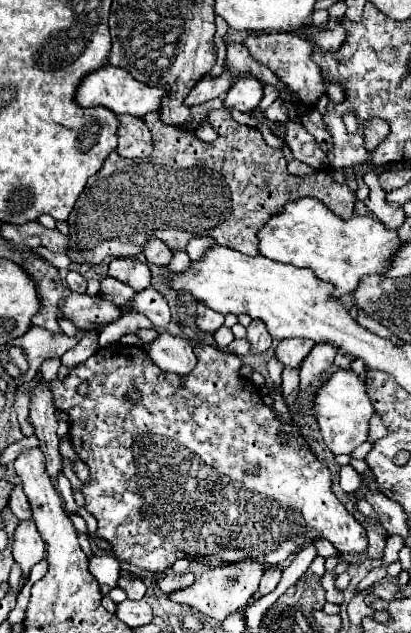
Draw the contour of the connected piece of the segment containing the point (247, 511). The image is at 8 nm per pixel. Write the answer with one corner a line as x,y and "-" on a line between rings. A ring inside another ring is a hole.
113,343
107,347
101,347
95,355
91,355
85,363
77,365
65,381
57,379
51,383
51,391
55,395
55,407
63,409
69,413
71,419
71,429
69,429
69,439
79,453
81,461
89,467
91,479
89,483
83,485
83,495
85,495
85,509
97,519
97,539
105,539
111,547
113,553
119,561
125,561
129,565
135,565
139,569
147,569
151,573
163,573
165,569
171,567
171,559
181,559
181,555
197,555
197,545
211,545
211,531
213,529
233,529
235,525
253,525
253,521
327,521
327,539
335,543
335,549
339,553
347,555
359,555
367,549
367,533
361,523
345,509
345,505
337,499
337,495
331,491
331,473
325,463
317,461
301,435
293,431
291,425
281,423
275,413
263,403
259,387
253,385
249,379
243,379
239,375
241,369
241,359
233,353
215,349
213,345
195,345
195,355
197,355
197,369
193,369
183,381
175,373
165,373
161,371
147,351
143,347
129,347
123,343
-
79,381
89,381
89,395
81,397
77,393
-
131,387
139,387
139,393
143,399
139,403
131,403
125,395
-
279,435
285,437
285,441
279,441

